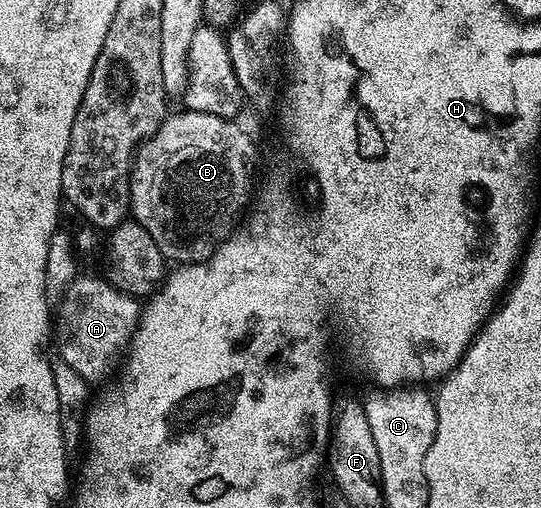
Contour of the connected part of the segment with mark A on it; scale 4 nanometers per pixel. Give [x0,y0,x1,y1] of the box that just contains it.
[55,275,142,383]

